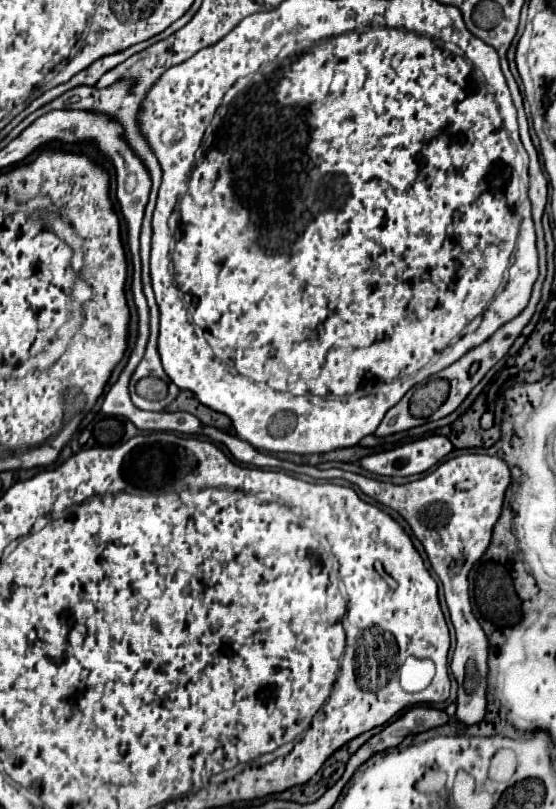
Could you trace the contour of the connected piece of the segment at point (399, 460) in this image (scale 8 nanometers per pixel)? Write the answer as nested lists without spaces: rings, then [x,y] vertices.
[[[427,436],[387,452],[371,454],[359,464],[379,476],[411,476],[421,474],[441,462],[453,450],[445,436]]]

